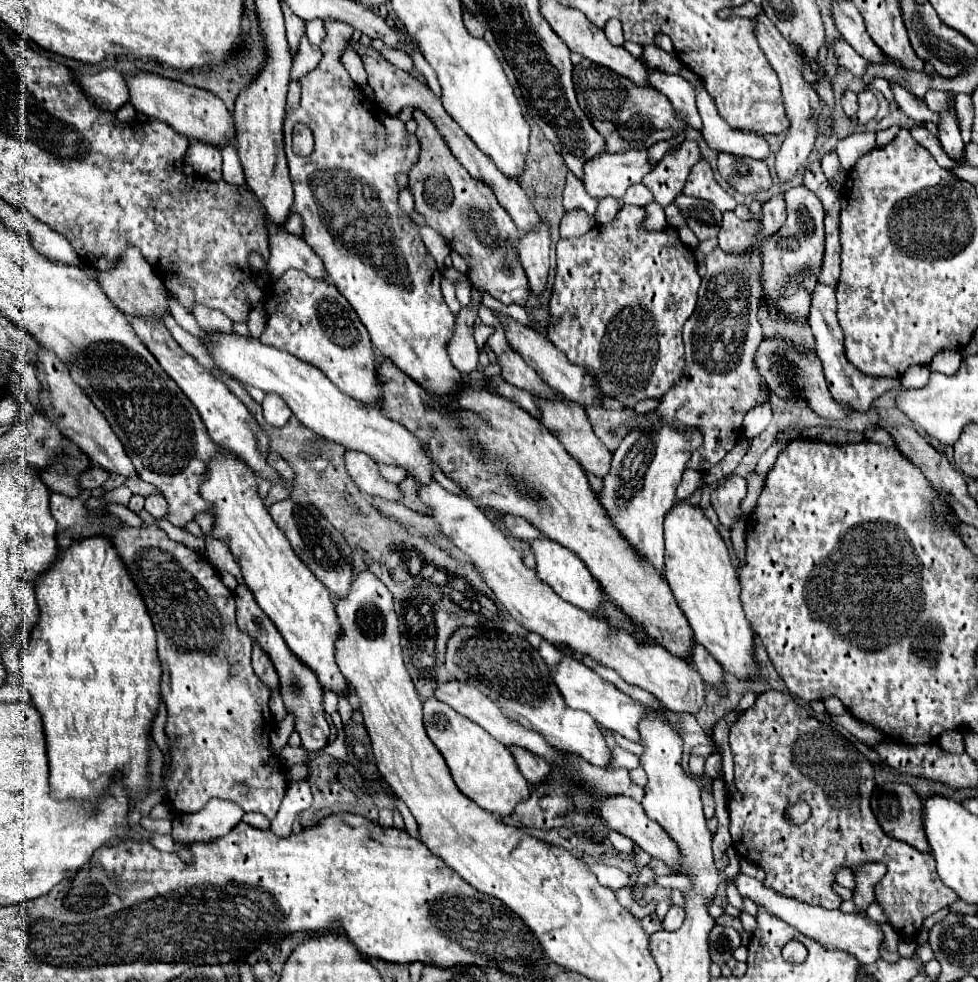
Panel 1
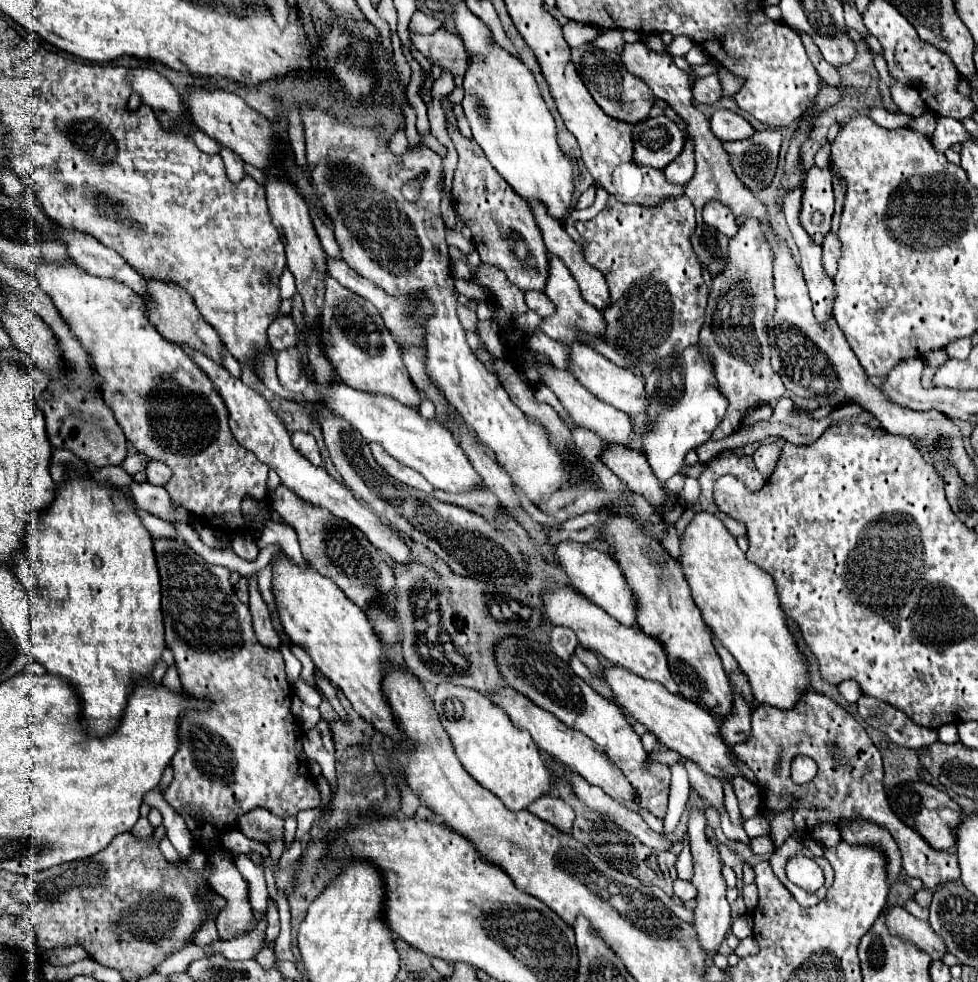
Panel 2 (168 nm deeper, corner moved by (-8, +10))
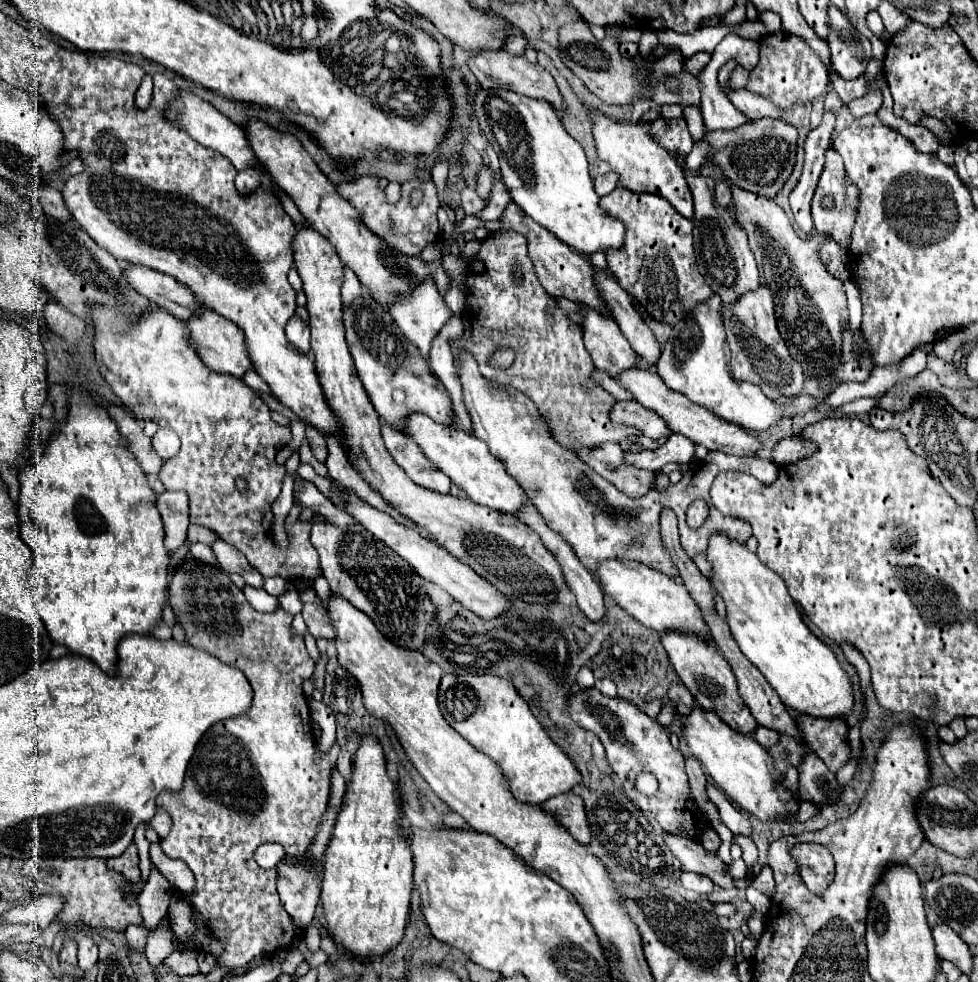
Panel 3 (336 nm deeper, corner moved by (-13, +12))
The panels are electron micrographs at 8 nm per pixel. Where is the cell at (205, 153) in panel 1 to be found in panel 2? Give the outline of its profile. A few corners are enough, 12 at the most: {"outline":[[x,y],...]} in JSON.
{"outline":[[231,149],[219,151],[231,181],[239,181],[243,171],[243,159]]}

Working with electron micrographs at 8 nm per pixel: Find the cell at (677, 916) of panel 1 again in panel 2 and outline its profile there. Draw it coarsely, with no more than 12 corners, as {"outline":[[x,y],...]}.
{"outline":[[675,879],[673,893],[683,903],[695,897],[689,881]]}

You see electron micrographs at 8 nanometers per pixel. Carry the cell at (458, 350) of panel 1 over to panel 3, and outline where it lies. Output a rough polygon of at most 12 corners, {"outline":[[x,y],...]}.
{"outline":[[618,443],[582,449],[598,469],[630,497],[650,491],[656,471],[624,463]]}

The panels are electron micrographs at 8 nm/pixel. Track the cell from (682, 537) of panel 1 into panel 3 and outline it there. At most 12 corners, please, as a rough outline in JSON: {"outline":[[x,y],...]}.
{"outline":[[712,535],[740,651],[782,703],[846,719],[854,689],[780,575]]}

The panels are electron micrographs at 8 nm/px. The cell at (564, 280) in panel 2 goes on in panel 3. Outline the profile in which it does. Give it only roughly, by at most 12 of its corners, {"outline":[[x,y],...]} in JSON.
{"outline":[[586,305],[584,345],[616,377],[638,357],[614,319]]}

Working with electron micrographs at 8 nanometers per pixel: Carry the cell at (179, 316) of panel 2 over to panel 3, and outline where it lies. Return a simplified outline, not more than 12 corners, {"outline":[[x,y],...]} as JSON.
{"outline":[[202,309],[188,321],[212,371],[242,379],[254,369],[244,331]]}

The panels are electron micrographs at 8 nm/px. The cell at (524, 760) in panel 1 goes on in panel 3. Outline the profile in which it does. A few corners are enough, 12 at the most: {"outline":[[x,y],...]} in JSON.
{"outline":[[664,841],[682,871],[708,875],[722,889],[734,887],[728,865],[698,841]]}

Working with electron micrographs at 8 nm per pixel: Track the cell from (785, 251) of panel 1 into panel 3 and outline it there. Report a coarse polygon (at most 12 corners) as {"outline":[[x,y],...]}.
{"outline":[[836,149],[826,151],[812,217],[850,247],[858,189]]}

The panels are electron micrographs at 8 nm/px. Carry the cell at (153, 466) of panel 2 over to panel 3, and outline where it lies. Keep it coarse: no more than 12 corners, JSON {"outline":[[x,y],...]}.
{"outline":[[172,429],[152,437],[156,453],[168,461],[178,453],[180,437]]}

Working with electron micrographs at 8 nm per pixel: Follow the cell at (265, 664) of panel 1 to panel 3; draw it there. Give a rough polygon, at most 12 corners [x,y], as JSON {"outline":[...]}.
{"outline":[[212,543],[222,569],[240,573],[252,587],[262,587],[260,573],[234,545]]}

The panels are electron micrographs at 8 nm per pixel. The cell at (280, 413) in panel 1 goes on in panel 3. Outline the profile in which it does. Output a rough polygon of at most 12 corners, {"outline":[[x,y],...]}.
{"outline":[[292,315],[286,325],[288,341],[304,355],[310,353],[310,329]]}

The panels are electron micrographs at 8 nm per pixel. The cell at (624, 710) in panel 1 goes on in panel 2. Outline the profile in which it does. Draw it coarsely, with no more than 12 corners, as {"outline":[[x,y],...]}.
{"outline":[[617,665],[617,707],[709,775],[739,773],[709,711]]}

